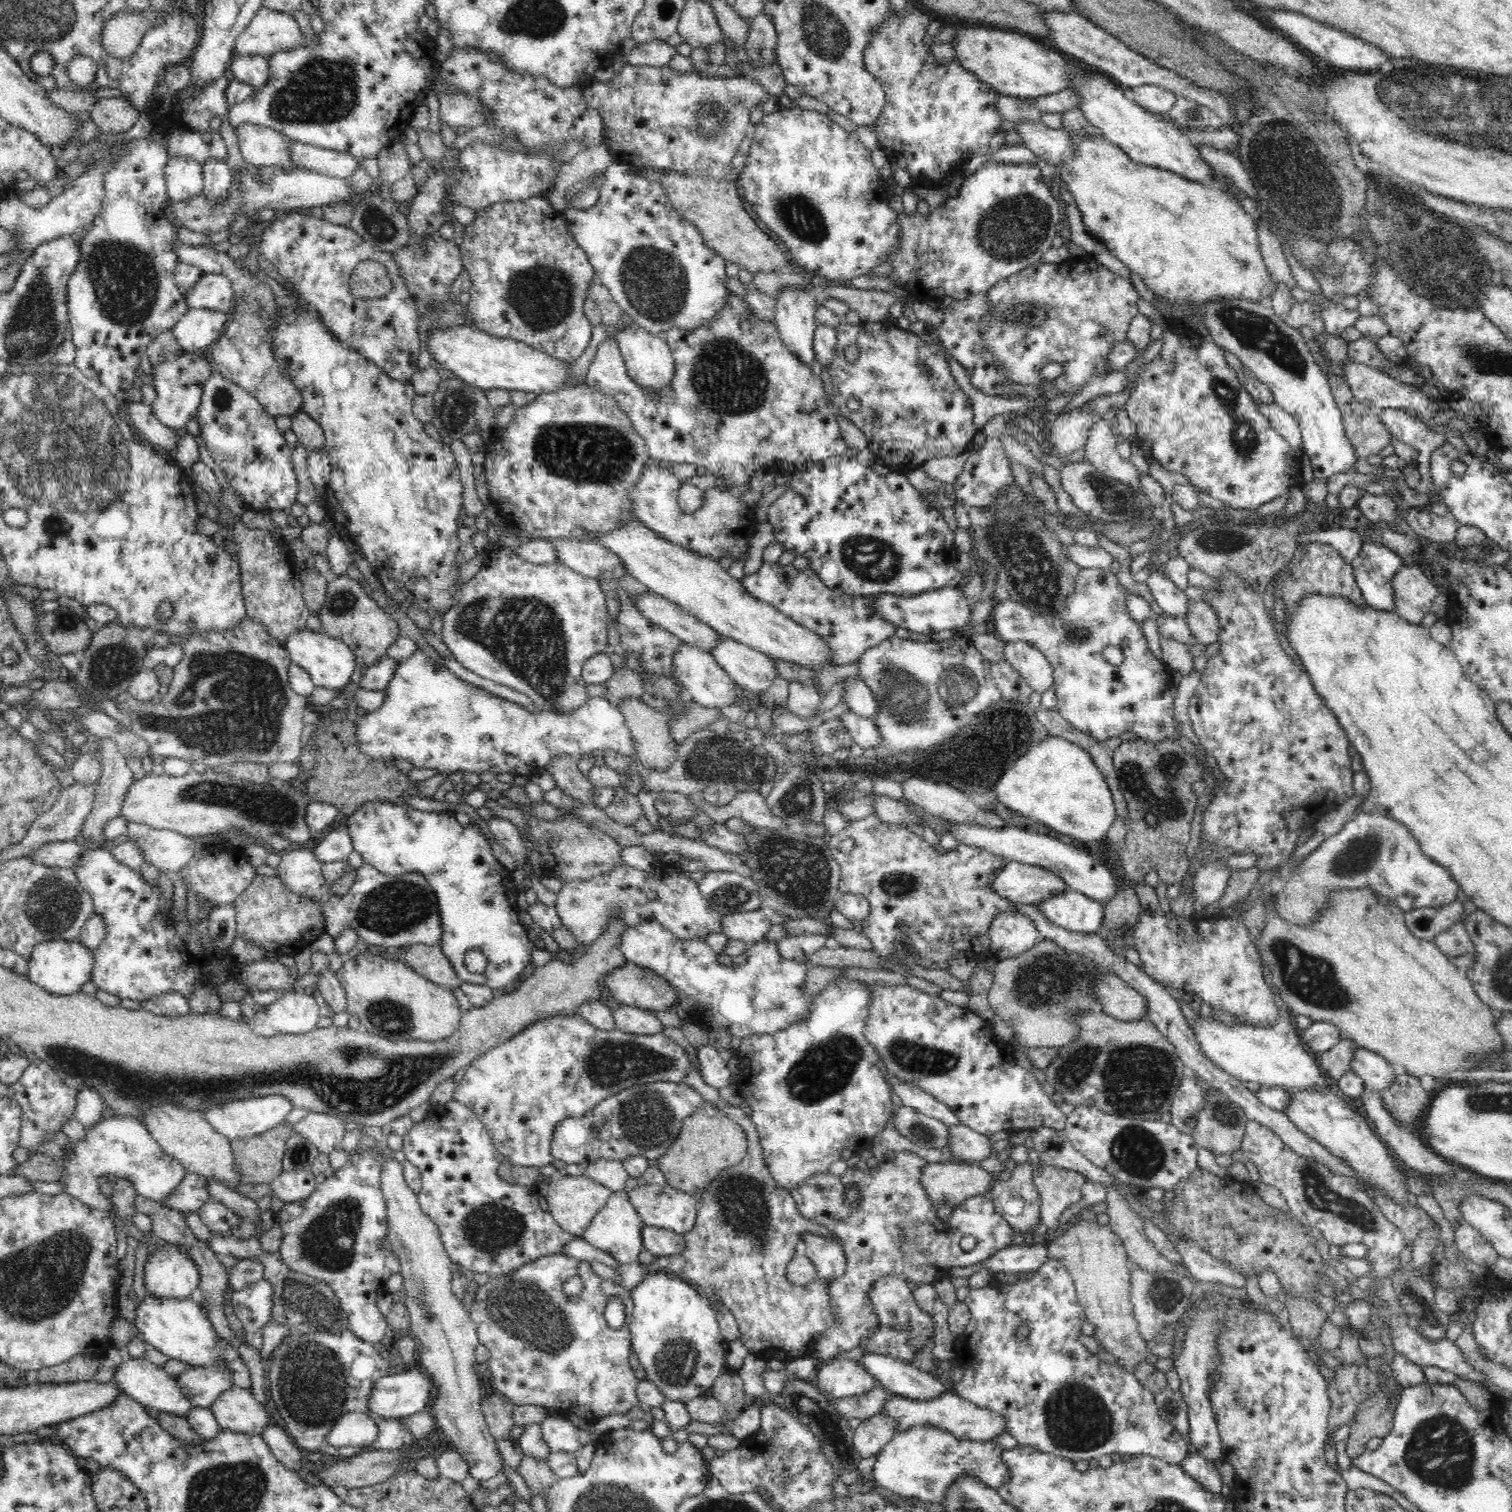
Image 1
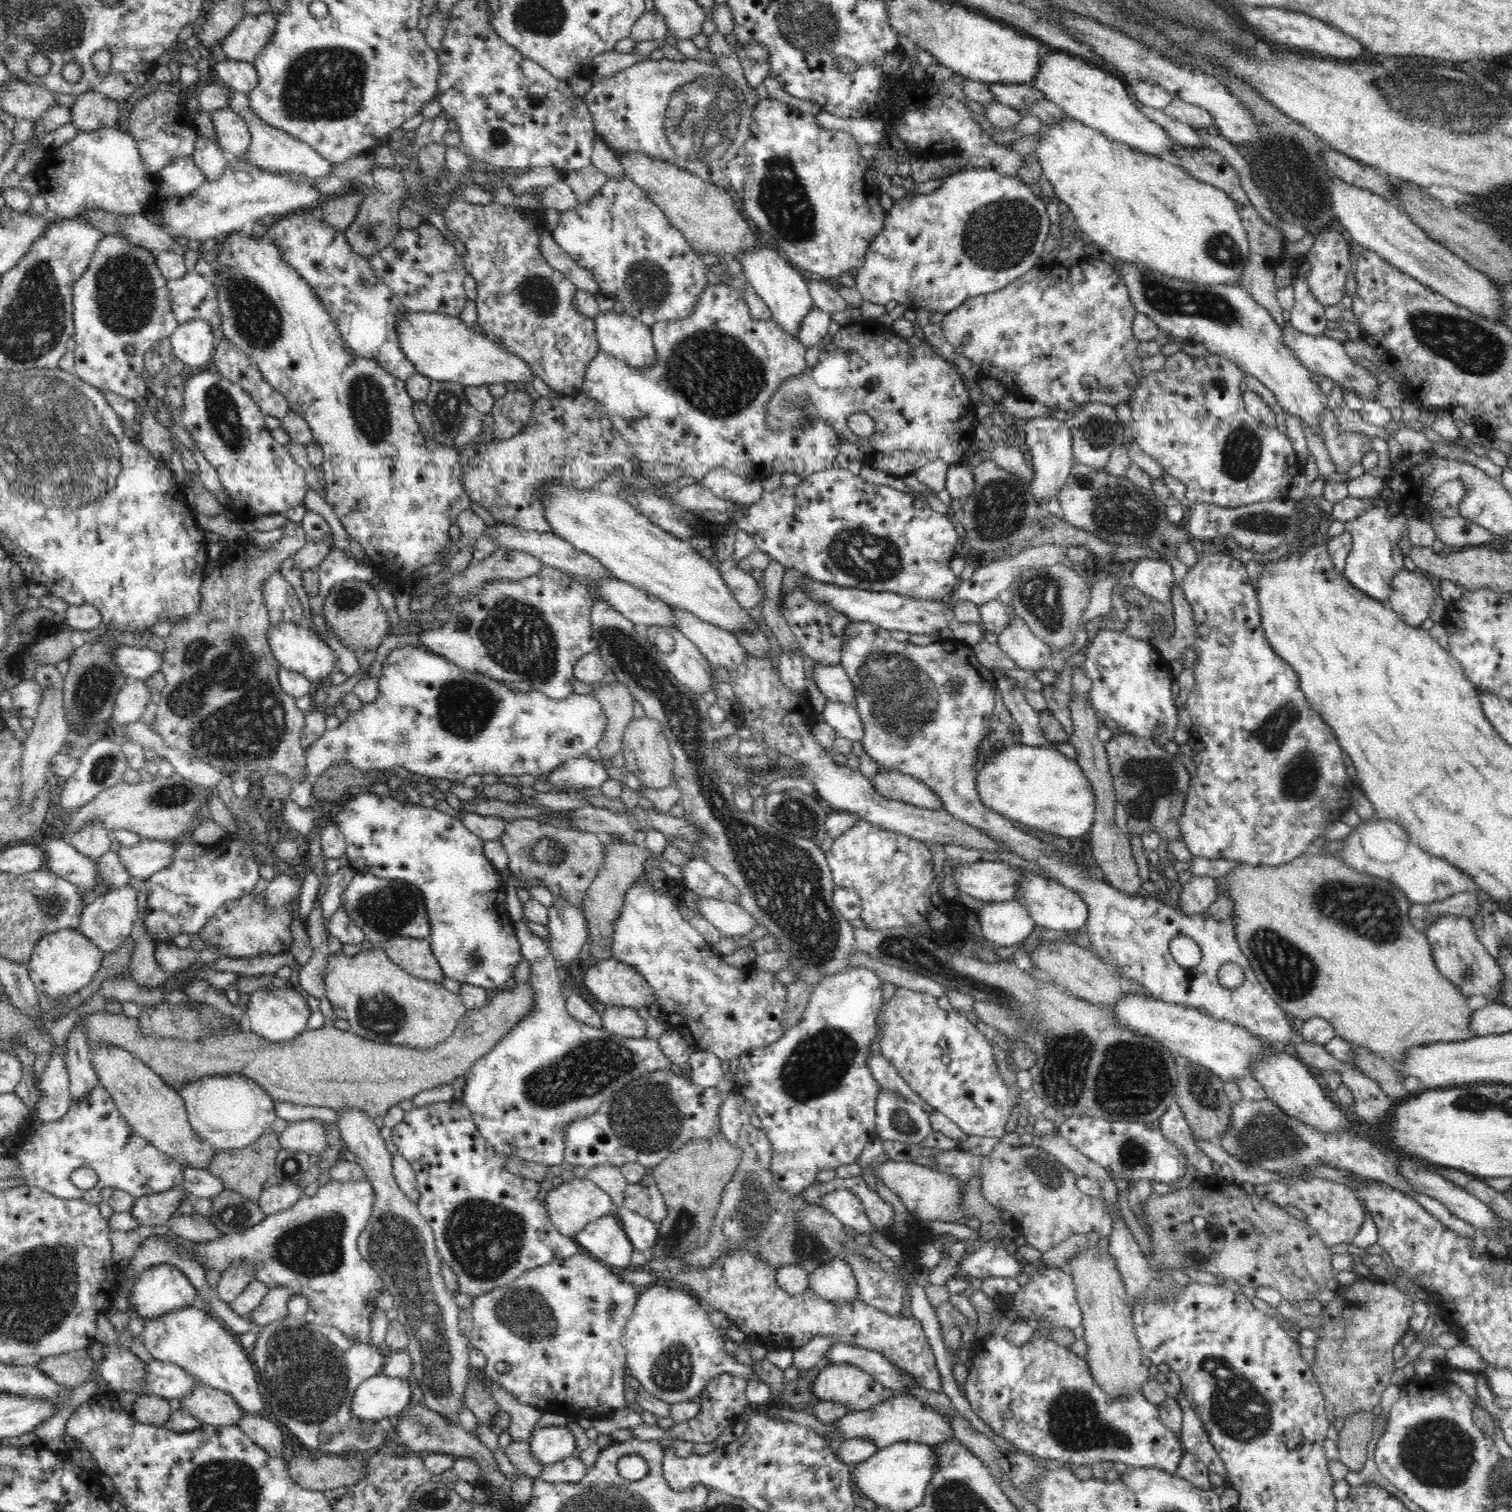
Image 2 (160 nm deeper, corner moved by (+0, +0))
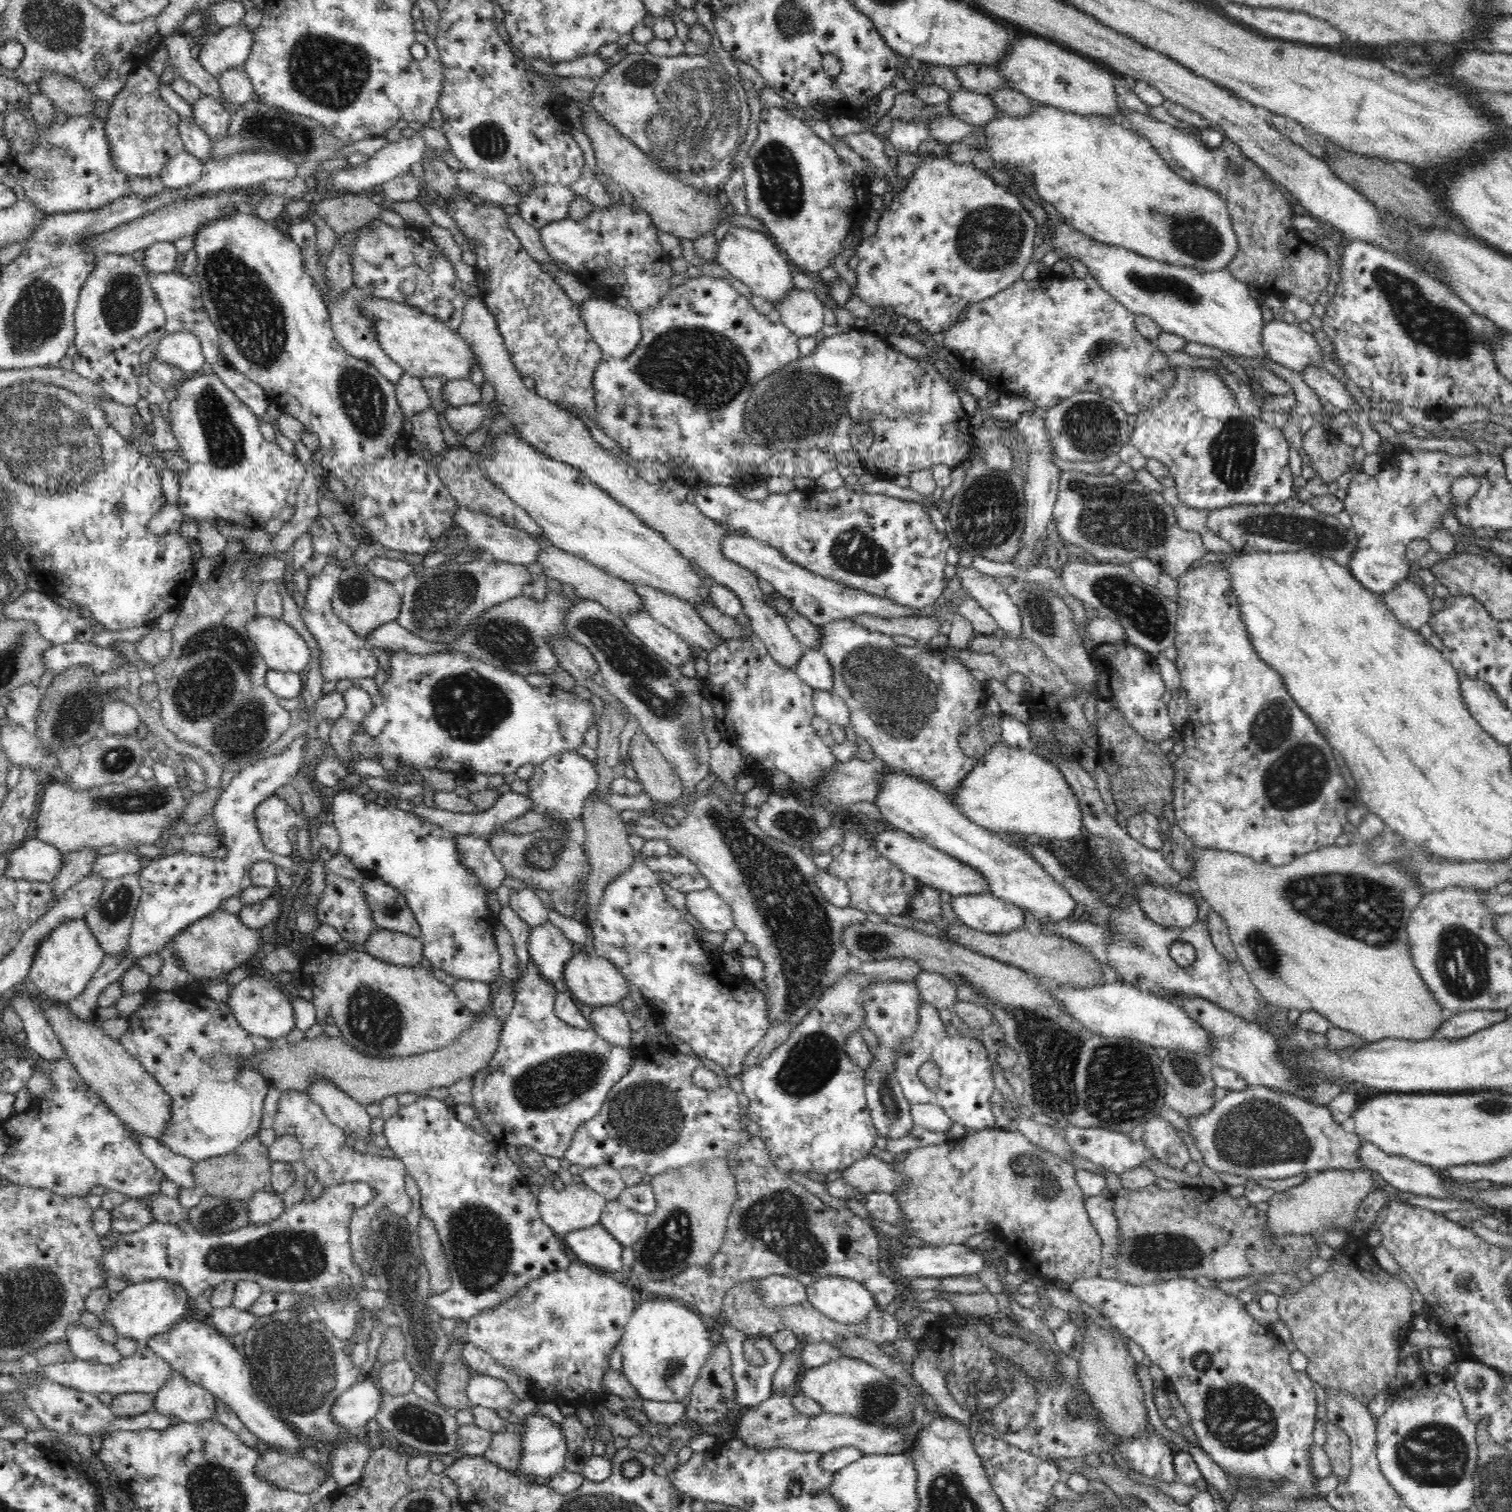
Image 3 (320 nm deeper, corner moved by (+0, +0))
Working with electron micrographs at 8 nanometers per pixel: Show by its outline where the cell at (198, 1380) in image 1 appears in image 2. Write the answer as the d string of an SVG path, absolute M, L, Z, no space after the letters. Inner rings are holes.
M158 1359L150 1360L145 1366L145 1392L167 1400L180 1400L200 1382L180 1366Z

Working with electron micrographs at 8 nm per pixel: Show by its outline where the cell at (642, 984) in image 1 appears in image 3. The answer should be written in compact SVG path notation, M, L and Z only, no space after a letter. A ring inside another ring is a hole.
M595 952L574 953L564 966L563 980L572 991L572 996L591 1008L620 1004L629 993L626 977L616 969L616 964L601 958Z

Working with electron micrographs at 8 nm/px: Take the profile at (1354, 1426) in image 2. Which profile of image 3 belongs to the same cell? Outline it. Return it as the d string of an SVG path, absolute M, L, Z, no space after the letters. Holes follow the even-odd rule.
M1331 1422L1326 1424L1326 1442L1324 1451L1330 1459L1332 1474L1337 1476L1340 1481L1345 1480L1352 1472L1352 1446L1350 1437L1339 1427Z

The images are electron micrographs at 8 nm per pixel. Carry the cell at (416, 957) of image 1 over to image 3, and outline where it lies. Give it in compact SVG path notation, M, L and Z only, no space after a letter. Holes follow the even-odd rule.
M374 929L363 942L363 945L366 953L380 961L396 966L420 966L420 964L425 964L432 970L423 956L423 941L412 938L407 934L386 929Z

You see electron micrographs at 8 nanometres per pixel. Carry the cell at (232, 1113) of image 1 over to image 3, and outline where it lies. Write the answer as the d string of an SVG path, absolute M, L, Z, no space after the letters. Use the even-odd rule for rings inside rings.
M192 986L176 987L174 991L166 992L159 991L158 994L154 994L152 998L148 998L140 1010L131 1014L127 1019L129 1030L126 1030L124 1036L118 1041L122 1043L122 1046L130 1053L134 1058L137 1058L141 1065L151 1074L158 1082L159 1085L165 1090L172 1098L172 1108L170 1108L171 1117L167 1124L167 1129L163 1132L163 1135L159 1138L159 1141L167 1146L172 1152L176 1154L183 1154L194 1161L206 1160L210 1157L222 1156L232 1152L235 1148L238 1148L244 1141L247 1141L252 1136L257 1136L260 1128L260 1120L262 1120L262 1111L264 1106L264 1100L269 1089L268 1080L264 1079L262 1073L256 1069L256 1067L242 1067L240 1062L248 1056L254 1056L258 1052L264 1052L272 1046L276 1046L277 1040L270 1038L263 1038L249 1034L246 1030L242 1029L242 1026L228 1009L228 1005L225 1003L218 1003L216 1000L207 997L201 991L193 988Z

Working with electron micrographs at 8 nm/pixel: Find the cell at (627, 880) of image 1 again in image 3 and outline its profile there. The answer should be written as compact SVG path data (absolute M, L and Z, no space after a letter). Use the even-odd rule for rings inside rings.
M550 921L533 927L527 942L527 951L529 960L536 964L540 975L550 983L563 979L564 966L574 954L572 941Z

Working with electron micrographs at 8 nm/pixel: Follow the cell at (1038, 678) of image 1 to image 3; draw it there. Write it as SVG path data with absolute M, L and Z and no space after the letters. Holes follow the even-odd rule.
M956 565L954 577L960 578L961 588L967 592L967 596L990 613L997 626L1007 633L1008 639L1024 638L1022 616L1014 598L1006 593L1006 585L972 566Z

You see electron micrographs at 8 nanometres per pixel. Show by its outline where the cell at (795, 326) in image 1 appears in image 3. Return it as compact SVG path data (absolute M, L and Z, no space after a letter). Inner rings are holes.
M744 226L731 227L719 243L715 261L728 270L730 279L735 283L742 281L750 287L754 295L761 296L772 304L781 299L788 291L796 288L786 257L775 242L771 241L771 237L762 231Z

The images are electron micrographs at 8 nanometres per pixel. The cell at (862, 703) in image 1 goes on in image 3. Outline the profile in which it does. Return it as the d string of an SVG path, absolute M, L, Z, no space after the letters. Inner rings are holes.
M804 649L795 666L796 674L813 689L833 690L832 665L826 655L818 649Z

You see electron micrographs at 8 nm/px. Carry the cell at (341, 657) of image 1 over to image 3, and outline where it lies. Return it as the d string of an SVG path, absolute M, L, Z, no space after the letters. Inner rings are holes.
M258 616L246 624L246 631L268 668L297 673L308 668L310 649L305 639L282 619Z

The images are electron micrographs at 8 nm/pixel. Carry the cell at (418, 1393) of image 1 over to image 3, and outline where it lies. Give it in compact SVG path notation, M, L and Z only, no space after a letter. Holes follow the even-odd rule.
M370 1375L350 1386L336 1399L331 1417L343 1428L364 1431L365 1425L375 1418L380 1408L380 1391Z

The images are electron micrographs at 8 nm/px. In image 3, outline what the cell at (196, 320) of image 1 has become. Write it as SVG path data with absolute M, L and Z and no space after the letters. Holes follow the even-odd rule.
M182 331L164 335L154 348L154 353L157 360L164 360L169 365L178 366L184 372L199 373L203 367L206 367L200 339L191 332Z

